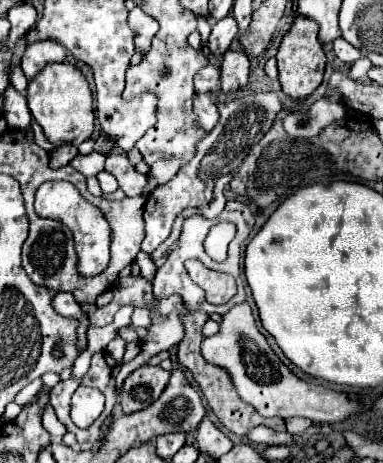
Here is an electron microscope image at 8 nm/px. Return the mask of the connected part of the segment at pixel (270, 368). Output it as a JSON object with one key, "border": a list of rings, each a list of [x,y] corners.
{"border":[[[238,303],[222,315],[220,331],[202,341],[202,357],[228,371],[234,389],[242,401],[252,405],[262,417],[306,417],[314,423],[342,423],[352,417],[360,405],[346,395],[326,389],[314,381],[298,379],[270,349],[264,335],[256,329],[256,321],[250,305]]]}

